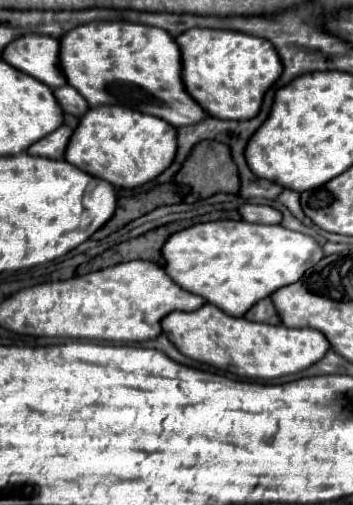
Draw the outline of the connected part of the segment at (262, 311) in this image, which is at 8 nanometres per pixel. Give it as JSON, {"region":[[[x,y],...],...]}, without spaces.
{"region":[[[262,299],[258,301],[246,315],[244,315],[248,321],[260,321],[260,323],[272,323],[272,325],[278,325],[280,323],[280,317],[274,309],[274,303],[272,299]]]}

